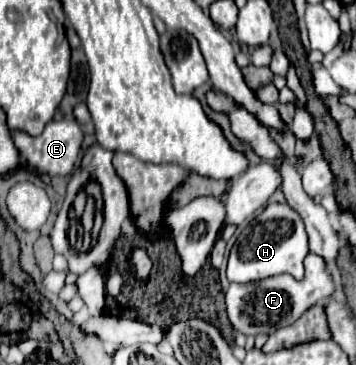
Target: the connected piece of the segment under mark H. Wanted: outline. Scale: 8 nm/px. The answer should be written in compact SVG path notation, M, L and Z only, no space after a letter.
M269 203L237 237L229 253L227 279L233 283L251 283L279 273L303 277L303 259L309 253L307 233L299 213L287 203Z

